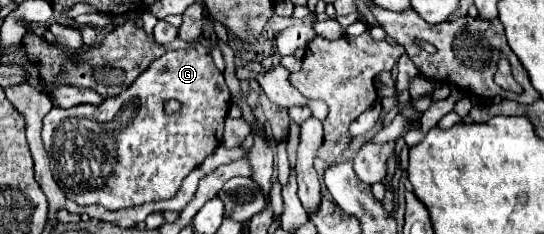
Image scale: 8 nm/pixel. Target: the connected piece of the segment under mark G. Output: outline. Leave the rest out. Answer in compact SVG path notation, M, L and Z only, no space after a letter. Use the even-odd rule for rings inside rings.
M197 48L169 50L161 56L161 82L143 82L141 74L129 88L113 98L105 98L99 106L79 104L69 108L69 112L53 108L45 116L43 142L51 158L53 178L57 180L63 194L77 204L99 204L111 212L173 198L183 178L221 144L223 122L229 106L231 94L225 78L207 52ZM169 100L177 100L181 104L181 108L173 114L165 114L165 104Z

